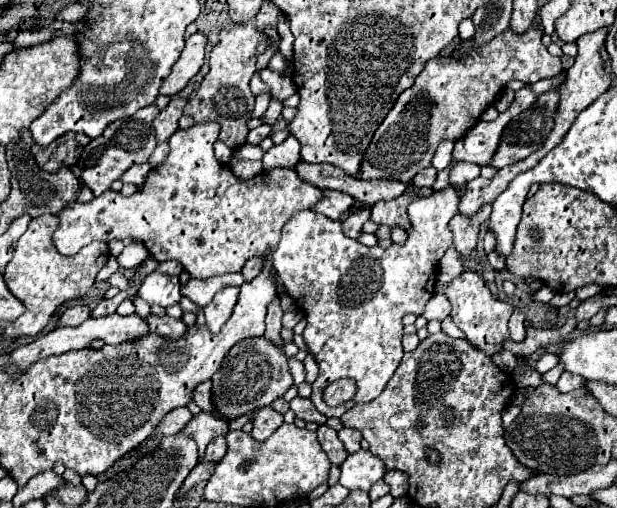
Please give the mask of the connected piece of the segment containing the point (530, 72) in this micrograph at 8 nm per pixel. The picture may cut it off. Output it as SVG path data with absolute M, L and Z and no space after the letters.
M532 21L532 27L524 31L524 35L516 35L510 27L504 31L504 35L496 35L496 39L484 43L484 47L476 47L472 39L460 41L456 45L456 51L460 51L460 57L448 55L448 57L434 57L426 63L426 67L416 77L414 85L400 93L398 101L374 133L374 139L364 153L364 163L360 167L360 179L400 179L402 183L412 183L412 179L426 167L432 165L432 157L440 145L440 141L456 141L460 139L488 109L508 81L522 81L522 83L536 83L540 79L548 79L560 73L562 63L559 57L550 55L546 47L542 45L544 29L538 27Z

